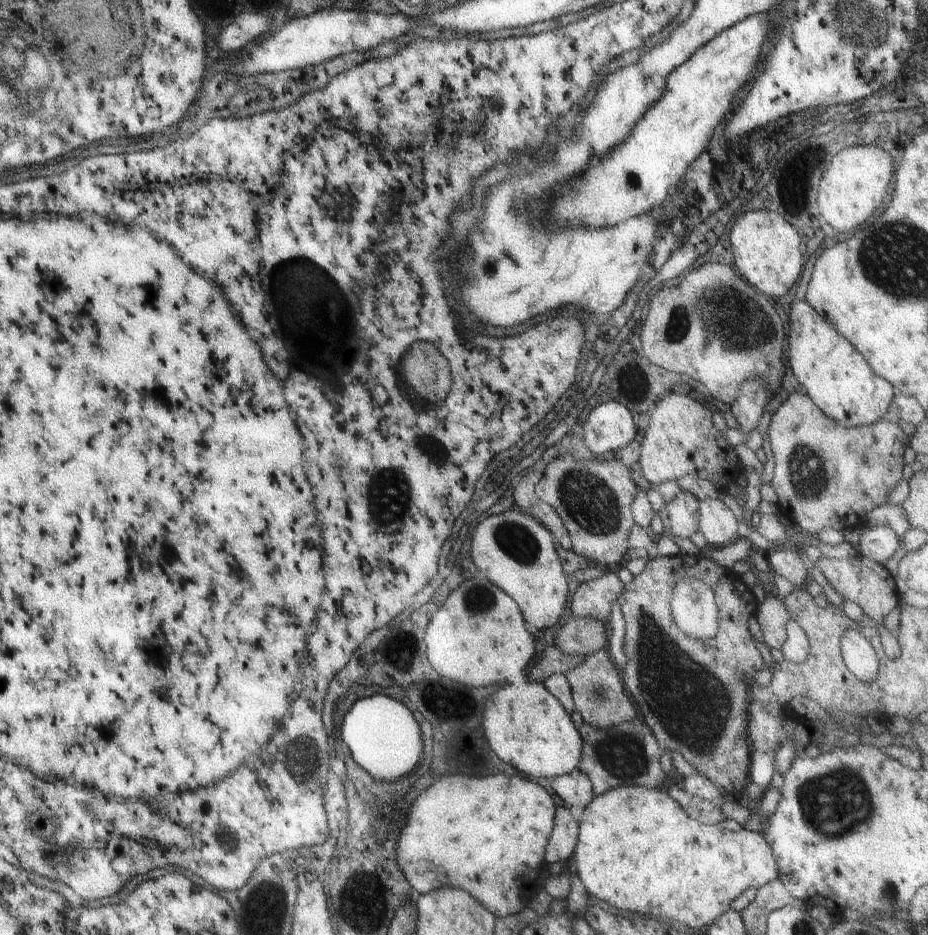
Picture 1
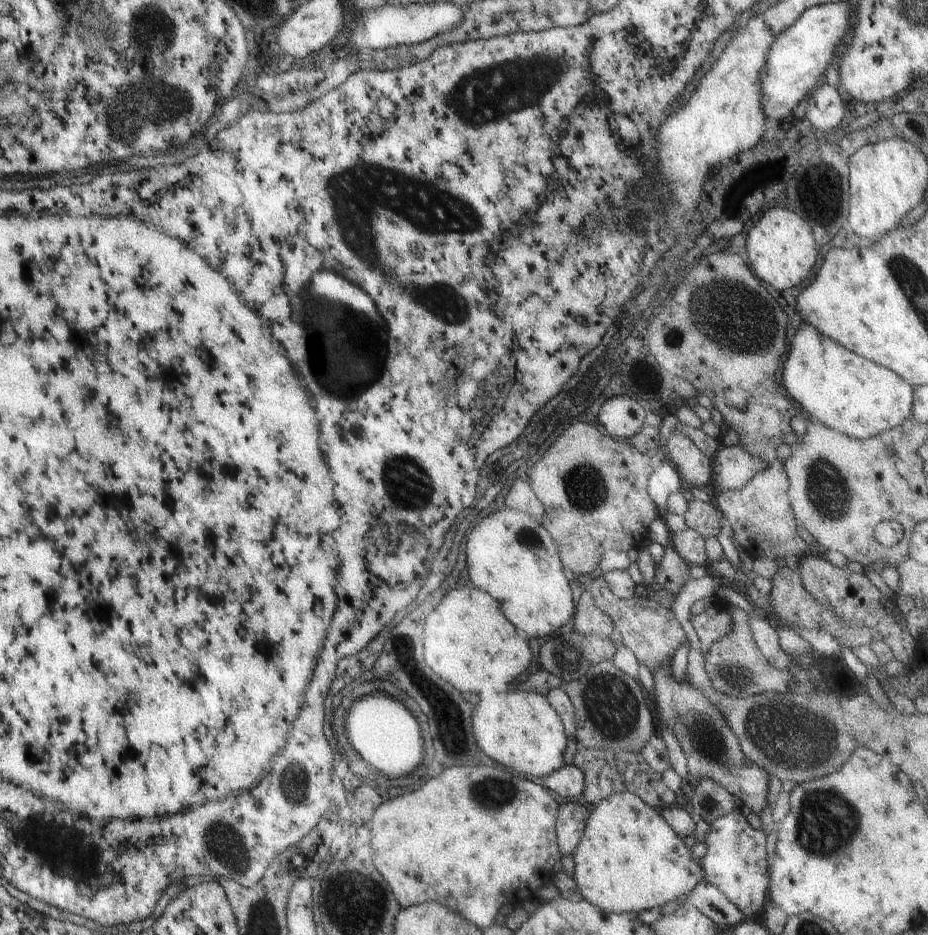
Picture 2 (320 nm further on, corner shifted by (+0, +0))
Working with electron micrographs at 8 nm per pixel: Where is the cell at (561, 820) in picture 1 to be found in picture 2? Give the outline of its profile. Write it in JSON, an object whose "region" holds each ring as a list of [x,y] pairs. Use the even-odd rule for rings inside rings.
{"region":[[[577,801],[558,804],[554,831],[560,856],[572,853],[582,835],[589,813],[590,811]]]}

